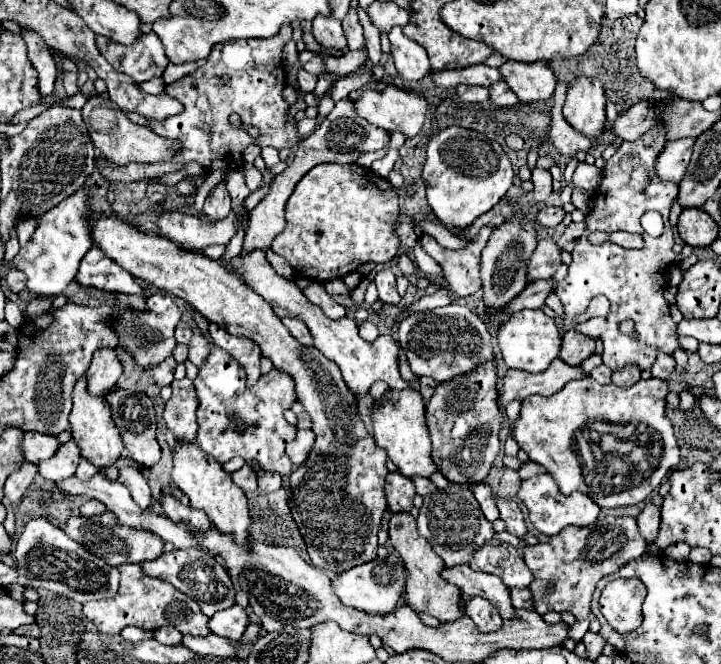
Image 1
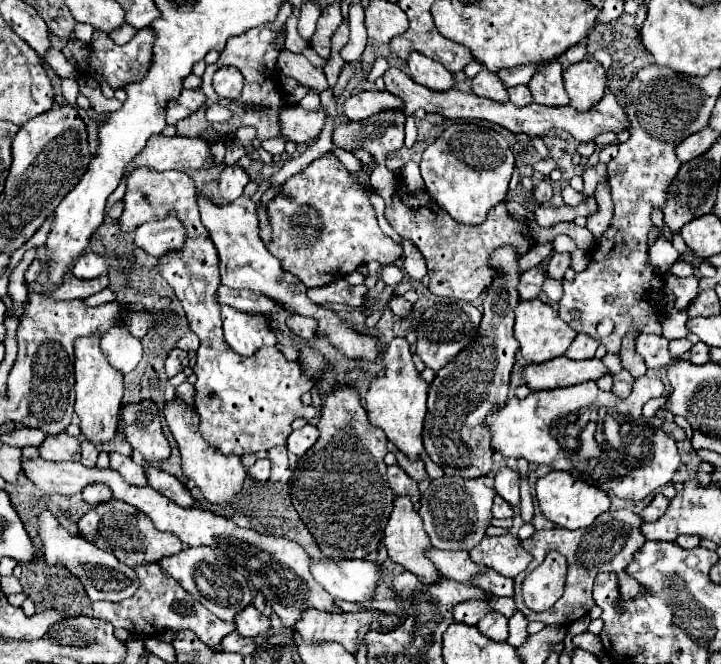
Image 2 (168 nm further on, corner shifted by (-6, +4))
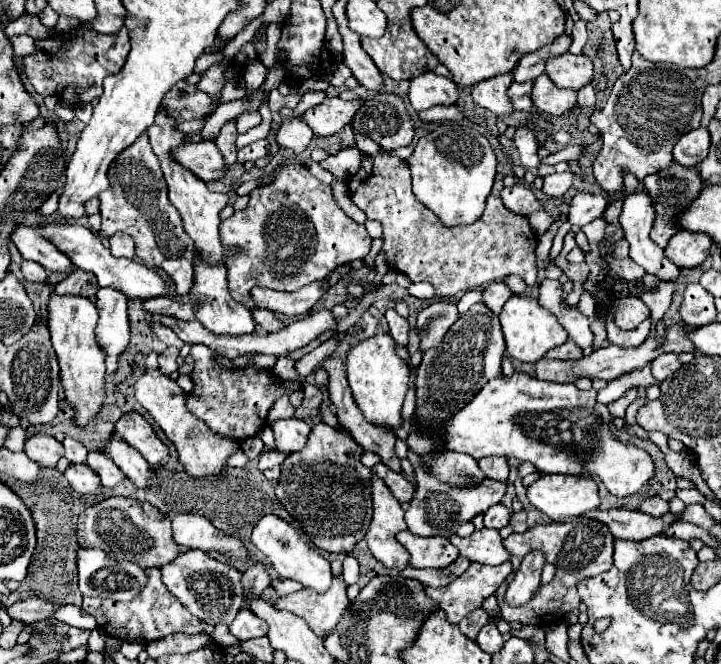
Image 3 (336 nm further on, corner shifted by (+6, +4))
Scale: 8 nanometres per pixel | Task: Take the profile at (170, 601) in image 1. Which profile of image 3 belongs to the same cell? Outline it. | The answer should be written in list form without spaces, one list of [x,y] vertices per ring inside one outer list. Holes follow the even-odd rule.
[[[146,569],[148,573],[148,585],[142,589],[138,597],[134,597],[128,603],[116,603],[116,601],[102,601],[96,597],[84,597],[82,609],[90,613],[98,629],[104,631],[110,637],[116,637],[120,641],[136,641],[136,643],[150,643],[156,639],[162,639],[170,633],[186,633],[186,635],[210,635],[214,631],[214,625],[208,625],[200,619],[196,619],[174,595],[168,593],[160,579],[160,569]]]

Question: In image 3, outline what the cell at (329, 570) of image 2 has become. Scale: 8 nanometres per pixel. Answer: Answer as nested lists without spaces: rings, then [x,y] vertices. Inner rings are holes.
[[[264,515],[252,529],[250,535],[252,545],[270,561],[270,565],[274,567],[274,571],[284,577],[284,579],[294,579],[298,583],[302,583],[304,587],[312,587],[318,593],[328,591],[330,583],[332,583],[332,569],[330,569],[330,561],[324,559],[318,549],[314,549],[312,545],[308,545],[306,541],[302,541],[302,537],[298,535],[298,531],[282,521],[278,515]]]

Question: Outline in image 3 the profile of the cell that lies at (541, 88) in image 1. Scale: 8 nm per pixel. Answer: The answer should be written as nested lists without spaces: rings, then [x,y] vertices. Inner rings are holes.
[[[540,75],[534,81],[534,89],[532,89],[532,101],[534,105],[554,117],[562,117],[574,111],[576,107],[576,91],[568,91],[562,87],[556,87],[548,75]]]

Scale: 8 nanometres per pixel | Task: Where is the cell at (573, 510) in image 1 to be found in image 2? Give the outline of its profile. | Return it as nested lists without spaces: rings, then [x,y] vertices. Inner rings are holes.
[[[550,471],[546,477],[540,477],[536,483],[536,499],[542,515],[554,525],[566,527],[566,529],[588,527],[598,515],[610,509],[610,499],[602,489],[590,483],[584,483],[580,479],[572,479],[568,471]]]

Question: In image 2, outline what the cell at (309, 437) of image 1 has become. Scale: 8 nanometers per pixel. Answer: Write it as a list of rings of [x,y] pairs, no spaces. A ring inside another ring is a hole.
[[[304,425],[298,431],[292,431],[288,437],[288,451],[296,457],[302,457],[318,439],[318,429],[314,425]]]

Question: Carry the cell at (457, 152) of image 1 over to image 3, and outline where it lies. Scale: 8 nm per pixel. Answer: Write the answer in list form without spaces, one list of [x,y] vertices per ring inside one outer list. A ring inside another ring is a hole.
[[[468,119],[440,125],[418,139],[408,165],[416,199],[428,207],[444,227],[468,225],[480,219],[494,183],[496,157],[478,125],[472,125]]]

